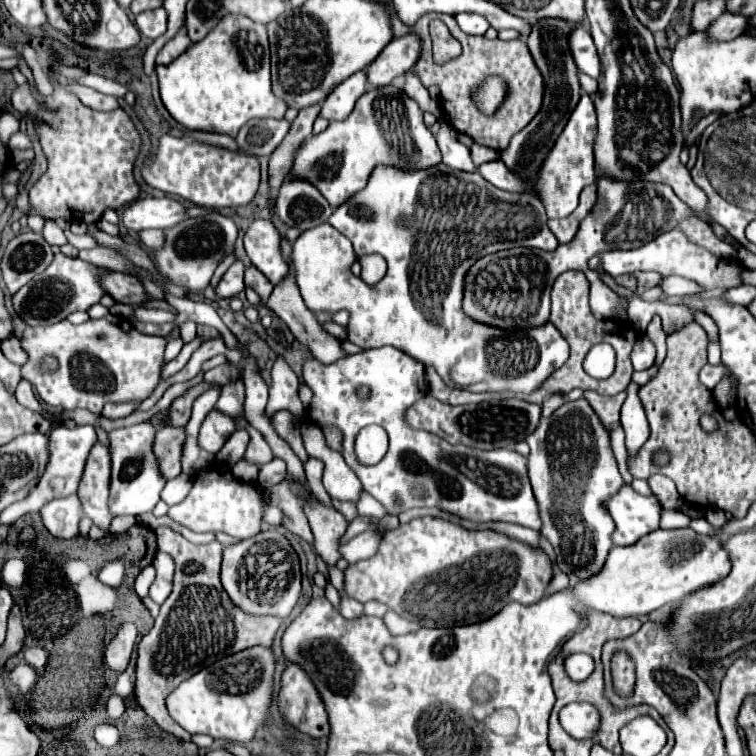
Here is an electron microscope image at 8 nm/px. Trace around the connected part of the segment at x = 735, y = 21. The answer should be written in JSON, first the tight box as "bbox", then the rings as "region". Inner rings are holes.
{"bbox":[706,13,748,41],"region":[[[722,13],[722,17],[718,17],[718,21],[714,21],[708,29],[706,29],[706,37],[714,39],[714,41],[730,41],[736,39],[738,35],[744,33],[748,19],[738,15],[738,13]]]}

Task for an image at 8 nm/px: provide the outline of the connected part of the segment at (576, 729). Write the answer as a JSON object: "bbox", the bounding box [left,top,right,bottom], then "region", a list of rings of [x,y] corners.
{"bbox":[560,702,600,739],"region":[[[573,702],[560,711],[560,725],[576,739],[592,737],[600,725],[598,710],[586,702]]]}

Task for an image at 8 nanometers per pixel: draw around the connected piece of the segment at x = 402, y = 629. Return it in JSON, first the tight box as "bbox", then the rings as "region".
{"bbox":[384,611,420,635],"region":[[[388,611],[388,613],[384,615],[384,623],[386,623],[386,627],[390,629],[392,635],[404,635],[404,633],[410,633],[410,631],[414,631],[414,629],[420,629],[418,623],[406,621],[406,619],[402,619],[400,615],[396,615],[394,611]]]}

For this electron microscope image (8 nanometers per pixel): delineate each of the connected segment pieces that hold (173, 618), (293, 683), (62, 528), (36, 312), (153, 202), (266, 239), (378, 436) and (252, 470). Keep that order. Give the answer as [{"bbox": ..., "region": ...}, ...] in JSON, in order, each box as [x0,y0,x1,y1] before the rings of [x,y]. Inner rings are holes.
[{"bbox":[136,527,282,741],"region":[[[158,527],[154,533],[158,533],[158,551],[166,551],[174,557],[176,575],[174,589],[170,597],[160,605],[154,627],[138,643],[136,699],[144,713],[152,717],[162,731],[182,741],[190,741],[190,733],[186,733],[168,715],[166,695],[176,685],[180,685],[200,669],[220,661],[222,657],[234,655],[240,649],[248,649],[254,645],[270,647],[282,619],[246,615],[230,601],[220,585],[222,545],[218,541],[212,541],[208,545],[194,545],[170,527]]]},{"bbox":[278,665,330,739],"region":[[[288,665],[282,673],[278,707],[286,723],[298,729],[298,733],[312,739],[328,735],[330,727],[324,703],[310,677],[298,665]]]},{"bbox":[40,495,84,539],"region":[[[70,495],[64,499],[54,499],[46,503],[40,511],[44,527],[56,539],[72,539],[78,535],[78,523],[84,517],[78,495]]]},{"bbox":[12,253,108,327],"region":[[[58,253],[44,273],[36,275],[26,287],[22,287],[18,293],[14,293],[14,297],[12,297],[14,311],[30,327],[54,325],[54,323],[66,319],[74,311],[88,311],[94,303],[98,303],[106,295],[106,289],[102,289],[102,285],[100,285],[100,277],[106,271],[108,269],[92,265],[78,257],[66,257],[64,253]]]},{"bbox":[122,197,186,231],"region":[[[142,197],[124,207],[122,221],[130,231],[170,229],[186,219],[186,207],[170,197]]]},{"bbox":[244,221,288,285],"region":[[[254,221],[244,235],[244,247],[252,265],[260,269],[274,285],[288,275],[288,265],[280,255],[280,235],[270,221]]]},{"bbox":[356,425,388,465],"region":[[[368,425],[360,431],[356,439],[356,455],[360,463],[368,465],[378,463],[386,455],[386,449],[388,449],[388,437],[382,427]]]},{"bbox":[231,458,258,481],"region":[[[244,458],[236,463],[231,471],[233,474],[242,481],[252,481],[258,477],[258,467],[250,465]]]}]

